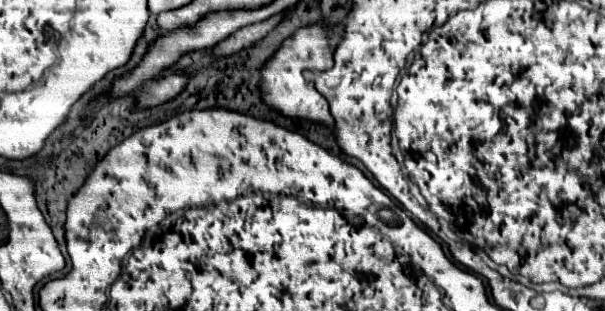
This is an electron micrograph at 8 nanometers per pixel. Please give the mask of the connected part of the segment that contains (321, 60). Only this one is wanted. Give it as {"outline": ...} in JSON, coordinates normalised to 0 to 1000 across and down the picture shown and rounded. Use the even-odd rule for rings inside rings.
{"outline":[[[516,80],[489,100],[479,125],[473,125],[466,138],[466,158],[460,158],[460,170],[433,222],[433,260],[430,260],[433,318],[446,344],[460,350],[476,376],[502,376],[502,383],[526,389],[549,408],[552,389],[542,363],[542,331],[536,325],[532,305],[522,299],[516,235],[522,241],[545,222],[549,158],[562,132],[562,106],[565,106],[562,93],[545,93],[545,106],[539,106],[532,80]]]}

